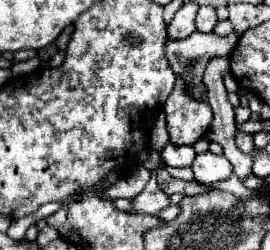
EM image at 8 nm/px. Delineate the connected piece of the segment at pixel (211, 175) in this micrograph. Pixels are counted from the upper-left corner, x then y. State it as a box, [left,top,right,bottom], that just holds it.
[191,151,231,183]

